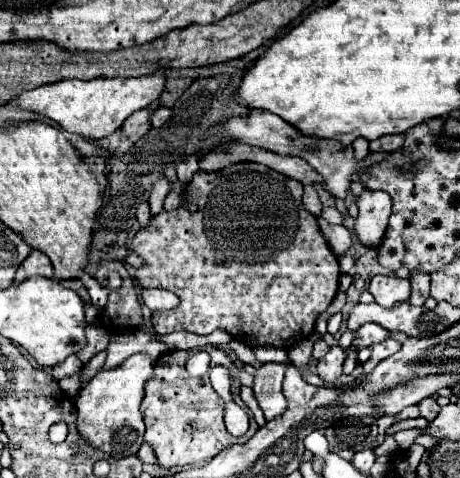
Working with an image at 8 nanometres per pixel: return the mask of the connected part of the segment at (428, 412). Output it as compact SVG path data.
M433 398L421 400L421 402L419 402L419 408L421 408L421 416L423 416L425 420L429 420L429 422L433 422L433 420L437 418L439 410L441 410L441 406L439 406Z

